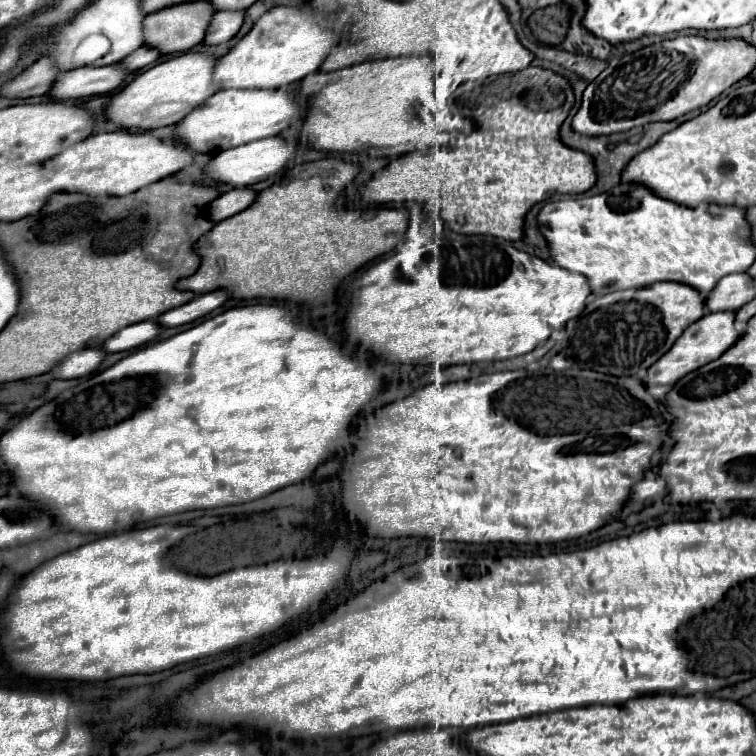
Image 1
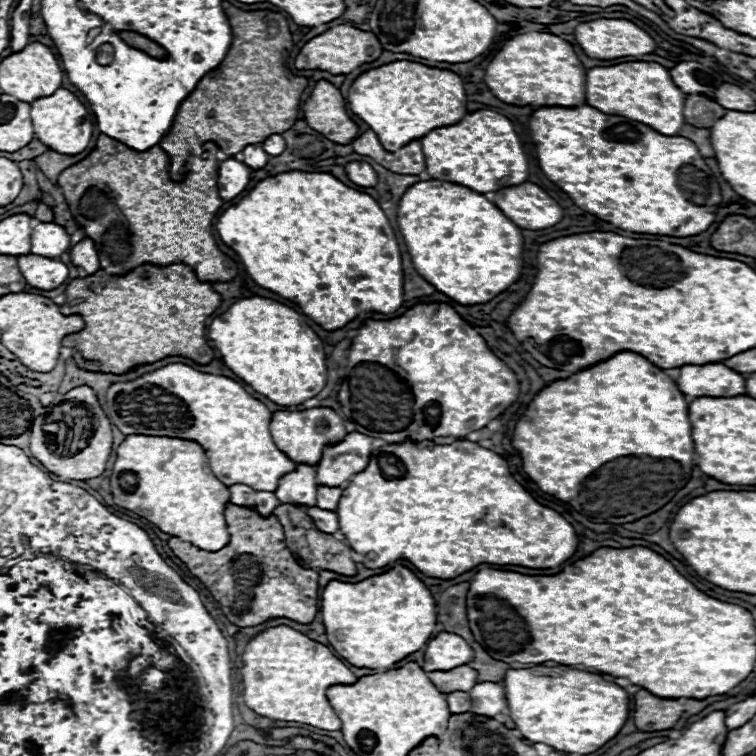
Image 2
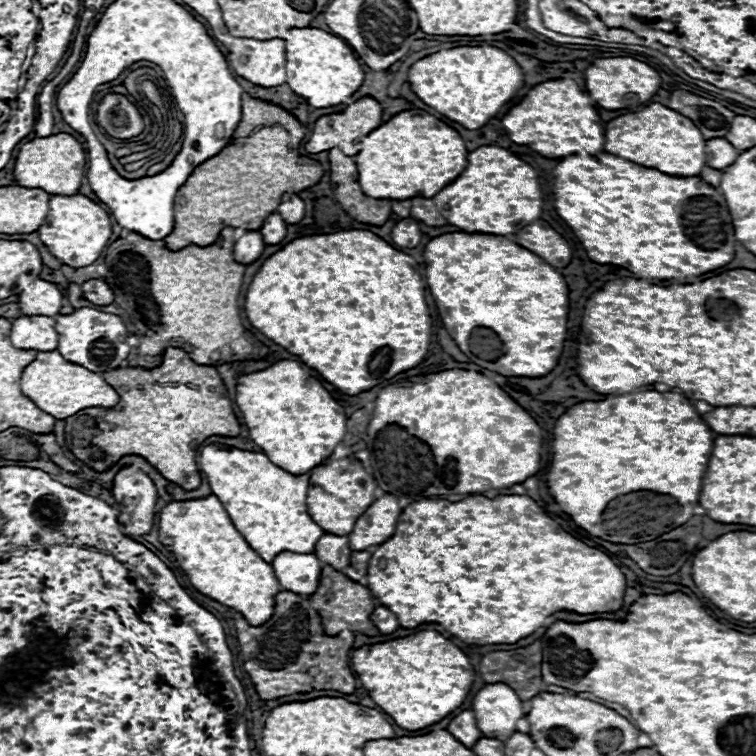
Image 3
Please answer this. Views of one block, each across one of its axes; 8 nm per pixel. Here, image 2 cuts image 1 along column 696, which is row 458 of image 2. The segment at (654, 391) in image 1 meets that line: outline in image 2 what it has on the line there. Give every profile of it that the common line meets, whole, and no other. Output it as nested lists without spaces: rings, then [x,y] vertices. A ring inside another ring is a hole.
[[[348,432],[344,440],[324,446],[322,458],[316,464],[316,482],[326,486],[342,486],[354,474],[368,466],[370,456],[387,443],[360,432]]]

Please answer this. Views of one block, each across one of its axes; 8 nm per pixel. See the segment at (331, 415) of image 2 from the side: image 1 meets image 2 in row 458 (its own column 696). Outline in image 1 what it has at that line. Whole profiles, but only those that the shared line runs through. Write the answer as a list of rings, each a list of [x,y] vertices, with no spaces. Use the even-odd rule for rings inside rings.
[[[658,282],[650,284],[640,290],[618,290],[606,296],[596,296],[586,302],[586,308],[574,318],[566,322],[564,334],[566,342],[560,350],[568,360],[578,364],[580,368],[602,372],[608,376],[634,376],[642,378],[646,370],[664,356],[672,344],[678,340],[678,336],[698,318],[704,314],[704,298],[686,284],[674,284],[674,282]]]

